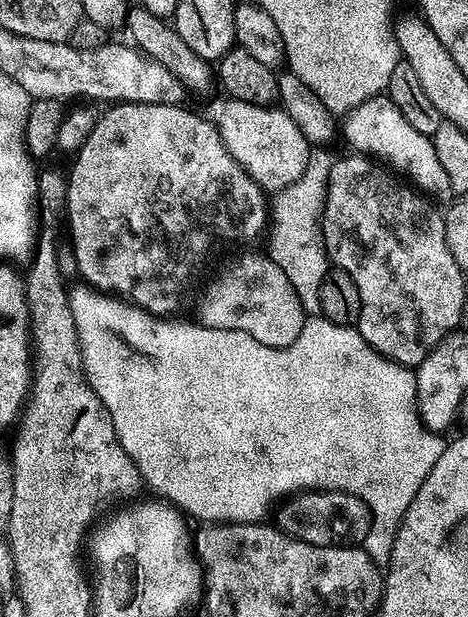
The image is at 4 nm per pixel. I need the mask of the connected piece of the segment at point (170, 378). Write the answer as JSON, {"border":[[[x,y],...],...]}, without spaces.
{"border":[[[88,285],[80,286],[81,287],[75,289],[72,288],[69,297],[69,308],[71,309],[71,317],[75,317],[75,329],[79,329],[79,345],[83,353],[83,365],[87,373],[87,381],[91,385],[91,389],[95,389],[99,401],[103,401],[103,405],[109,410],[109,416],[115,425],[115,433],[119,437],[119,445],[123,445],[123,449],[131,457],[131,461],[135,461],[135,465],[141,471],[142,480],[144,480],[148,486],[150,483],[150,485],[161,494],[158,496],[160,496],[162,500],[168,501],[172,506],[176,507],[178,511],[188,516],[190,520],[202,519],[200,522],[205,525],[228,525],[231,523],[260,523],[266,518],[265,514],[267,514],[269,510],[271,510],[270,512],[274,510],[275,505],[280,504],[286,497],[293,497],[298,493],[304,493],[306,491],[342,491],[343,493],[362,499],[362,501],[369,506],[371,514],[373,514],[369,535],[363,541],[364,546],[369,549],[374,549],[373,547],[381,547],[384,543],[385,546],[392,544],[393,539],[397,536],[399,525],[411,505],[411,501],[415,501],[415,493],[419,493],[419,485],[423,485],[423,481],[427,481],[427,473],[431,473],[431,469],[435,469],[435,461],[439,461],[439,457],[445,452],[447,446],[446,440],[441,440],[444,438],[442,438],[438,432],[426,431],[425,424],[421,422],[421,412],[417,410],[417,376],[410,368],[393,363],[389,359],[382,357],[375,349],[371,349],[371,345],[367,345],[367,341],[363,341],[363,337],[357,332],[356,326],[344,327],[324,317],[306,318],[299,337],[295,337],[295,341],[290,347],[268,347],[267,345],[259,345],[259,341],[255,341],[255,337],[251,337],[242,331],[228,331],[227,329],[215,329],[214,327],[206,326],[197,330],[189,329],[183,323],[169,323],[173,321],[166,321],[164,318],[152,315],[150,311],[145,311],[142,307],[134,307],[132,303],[120,297],[102,293]]]}

